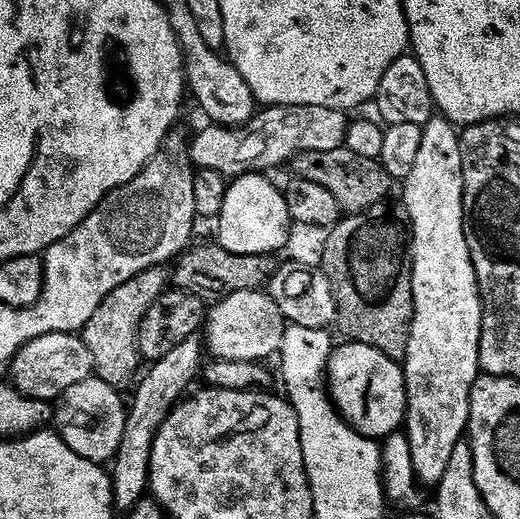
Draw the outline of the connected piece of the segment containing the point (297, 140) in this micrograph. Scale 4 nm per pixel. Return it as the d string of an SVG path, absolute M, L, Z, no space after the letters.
M270 106L261 109L257 113L255 118L250 119L244 126L213 126L211 124L205 125L205 130L197 136L196 139L191 139L190 142L190 157L193 167L196 170L213 170L219 174L227 176L229 179L238 179L244 174L259 174L261 172L271 172L275 166L291 163L293 158L299 156L299 154L305 154L306 152L334 152L341 149L344 146L344 138L348 135L348 123L350 121L349 115L343 110L331 110L325 106Z

